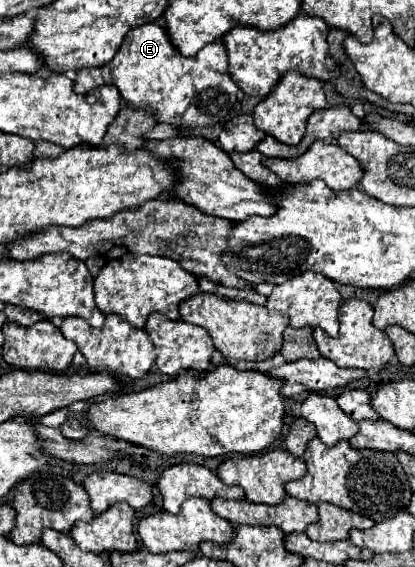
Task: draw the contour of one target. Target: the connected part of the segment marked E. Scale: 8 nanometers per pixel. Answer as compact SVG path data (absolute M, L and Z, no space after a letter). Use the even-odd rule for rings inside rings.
M160 23L140 25L122 41L120 53L102 67L86 67L78 71L74 81L76 93L88 93L100 85L114 83L122 99L132 107L152 109L156 119L182 129L194 129L222 121L238 99L238 83L228 71L228 51L218 43L210 43L194 57L184 57L170 41L168 31Z

